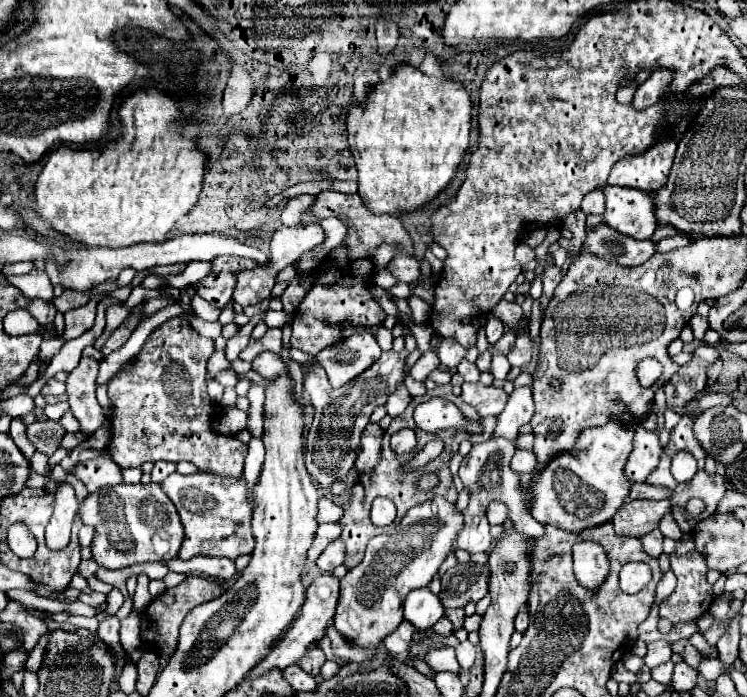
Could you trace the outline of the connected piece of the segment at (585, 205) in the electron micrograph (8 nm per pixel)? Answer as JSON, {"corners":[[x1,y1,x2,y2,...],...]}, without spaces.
{"corners":[[595,189,591,193,585,195,583,203,581,203,581,209,593,209,593,207,603,207,605,205,605,199,603,199,603,191]]}

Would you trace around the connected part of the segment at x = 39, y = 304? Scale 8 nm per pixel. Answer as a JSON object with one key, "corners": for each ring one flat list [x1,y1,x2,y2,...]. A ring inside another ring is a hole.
{"corners":[[35,299,29,307,29,313,37,319,37,323,41,325,41,327,47,327,47,325,51,325,53,323,53,319,55,319,55,315,57,315,57,307,51,303,47,303,47,301,43,301,43,299]]}

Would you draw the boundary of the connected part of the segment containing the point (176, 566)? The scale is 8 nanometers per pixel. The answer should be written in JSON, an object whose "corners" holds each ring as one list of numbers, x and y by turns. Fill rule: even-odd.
{"corners":[[175,557,173,561,167,563,167,567,177,573,195,573,195,571,207,573,219,581,227,581,237,573,233,559,213,559,213,557,193,557,189,561]]}

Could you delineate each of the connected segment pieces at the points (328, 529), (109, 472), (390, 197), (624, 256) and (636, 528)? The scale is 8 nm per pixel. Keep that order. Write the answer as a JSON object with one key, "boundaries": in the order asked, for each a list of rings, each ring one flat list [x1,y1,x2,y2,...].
{"boundaries":[[[323,523,323,525,319,525,317,537,315,537,315,541,313,541,311,549,309,549,307,559,309,559,309,561,317,561,317,557,323,553,323,549,325,549,331,541,335,541,335,539,339,537,339,533,341,533,341,525,339,525,339,523]],[[97,457,91,461,79,463,74,475,81,480,89,491,121,483,121,467,111,457]],[[399,65,389,81,379,83,363,105,355,103,347,117,349,147,359,171,359,195,375,215,405,215,425,207,455,177,469,149,471,101,461,83,451,79,427,77,411,65]],[[605,223,587,233,583,249,589,249,601,259,617,261,619,265,629,267,645,263,657,251,653,241,633,241,633,237,621,237,621,233,609,229]],[[667,499,663,501,629,501,621,505,621,509,613,517,613,527,617,535,625,537,643,537,653,531,659,519,671,513,671,505]]]}

